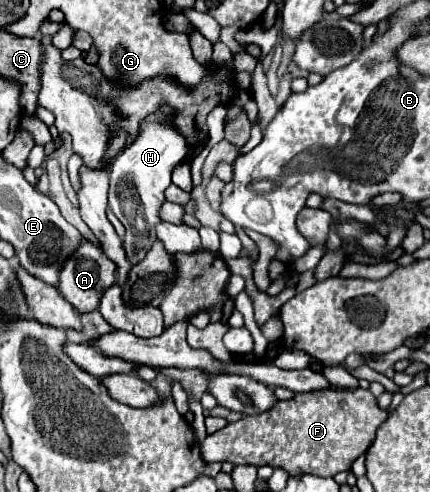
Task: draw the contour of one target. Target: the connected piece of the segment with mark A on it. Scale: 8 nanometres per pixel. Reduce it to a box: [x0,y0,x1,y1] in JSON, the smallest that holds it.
[58,240,116,314]

